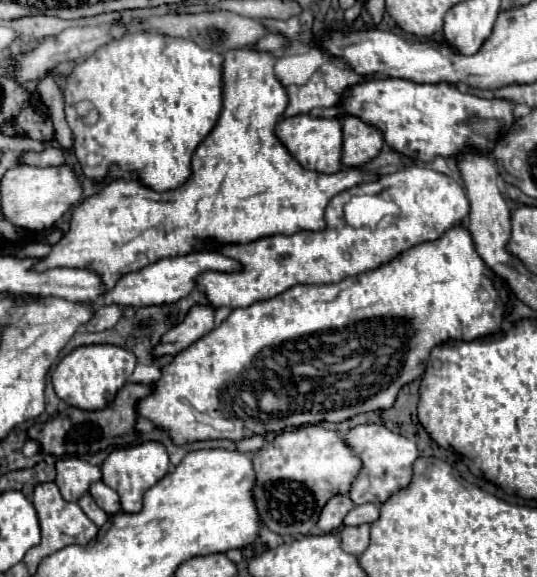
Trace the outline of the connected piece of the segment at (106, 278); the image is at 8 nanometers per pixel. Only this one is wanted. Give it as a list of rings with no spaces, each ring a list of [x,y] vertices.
[[[243,47],[243,49],[233,49],[233,51],[225,53],[225,65],[223,65],[223,77],[225,77],[223,111],[221,111],[221,117],[219,117],[215,129],[213,129],[213,131],[209,133],[209,137],[195,149],[193,161],[191,161],[191,175],[189,175],[189,179],[187,179],[183,185],[179,185],[177,189],[163,191],[163,193],[153,191],[153,189],[141,185],[137,179],[131,179],[131,181],[127,181],[127,179],[115,179],[115,181],[111,181],[111,183],[105,185],[99,193],[95,193],[93,197],[81,201],[81,203],[73,209],[71,229],[61,237],[59,243],[55,243],[55,245],[51,247],[51,251],[49,251],[43,259],[39,259],[39,261],[33,265],[33,269],[35,269],[35,271],[45,271],[45,269],[53,269],[53,267],[89,269],[89,271],[95,271],[95,273],[101,277],[101,283],[105,285],[105,289],[113,289],[115,283],[117,283],[123,275],[127,275],[127,273],[131,273],[131,271],[139,271],[139,269],[143,269],[143,267],[147,267],[147,265],[159,261],[159,259],[165,259],[165,257],[187,255],[187,253],[195,253],[195,251],[203,251],[203,249],[217,249],[217,247],[221,247],[221,245],[251,243],[251,241],[257,241],[257,239],[261,239],[261,237],[269,237],[269,235],[277,235],[277,233],[293,235],[293,233],[303,231],[303,229],[323,231],[323,229],[325,229],[325,207],[327,207],[327,203],[329,203],[335,195],[339,195],[339,193],[343,193],[343,191],[347,191],[347,189],[351,189],[351,187],[355,187],[355,185],[361,185],[361,183],[365,183],[365,181],[375,181],[375,179],[379,179],[379,175],[367,175],[367,173],[363,173],[363,171],[357,169],[357,167],[351,167],[351,169],[349,169],[349,167],[343,167],[339,173],[333,173],[333,175],[311,173],[311,171],[305,171],[305,169],[291,157],[291,153],[289,153],[289,151],[281,145],[281,141],[275,137],[275,125],[277,125],[277,121],[281,119],[285,107],[287,107],[287,103],[289,103],[287,93],[285,93],[285,87],[277,81],[275,73],[273,73],[275,61],[277,61],[277,59],[275,59],[271,53],[259,53],[259,51],[253,51],[253,49],[247,49],[247,47]]]

